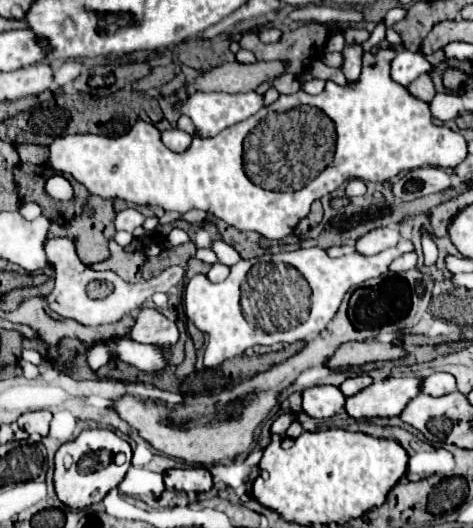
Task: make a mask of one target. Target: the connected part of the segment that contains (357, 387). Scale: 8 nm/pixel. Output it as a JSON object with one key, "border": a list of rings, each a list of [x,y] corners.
{"border":[[[356,375],[356,377],[350,377],[346,379],[342,385],[340,385],[340,391],[350,397],[350,395],[356,395],[358,391],[362,391],[364,387],[368,387],[372,383],[372,379],[368,375]]]}

